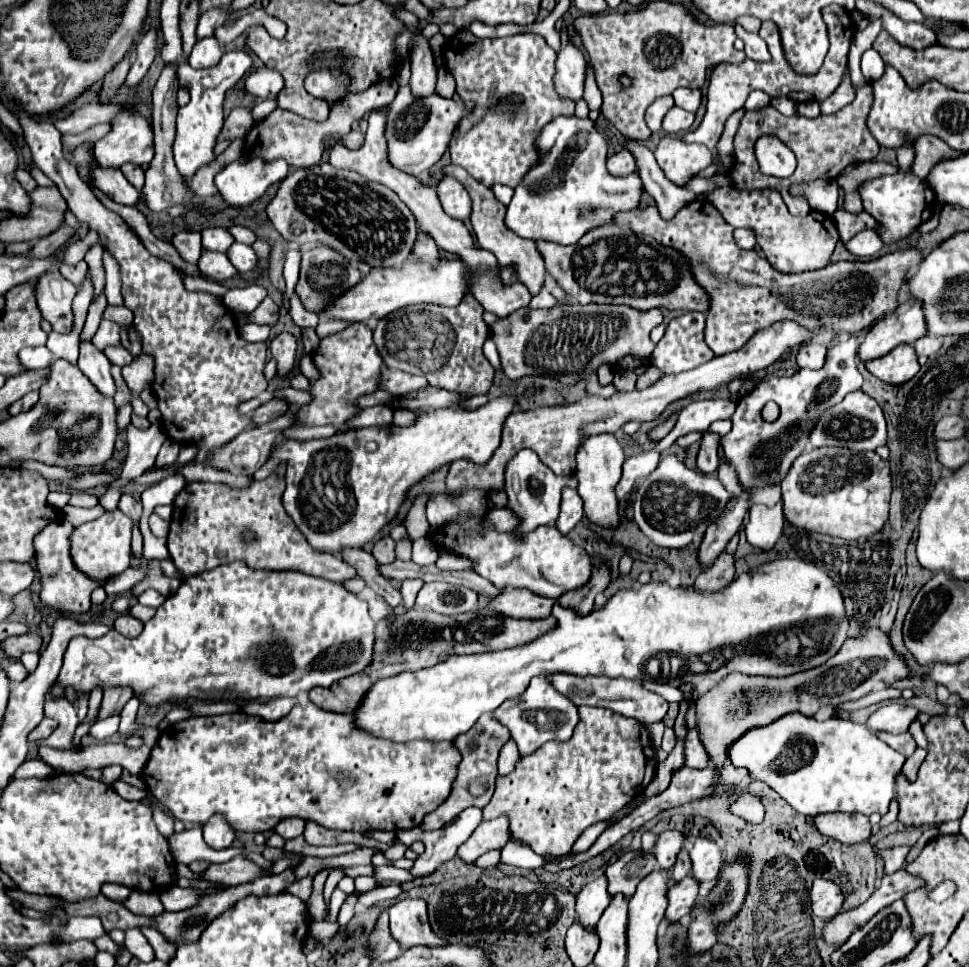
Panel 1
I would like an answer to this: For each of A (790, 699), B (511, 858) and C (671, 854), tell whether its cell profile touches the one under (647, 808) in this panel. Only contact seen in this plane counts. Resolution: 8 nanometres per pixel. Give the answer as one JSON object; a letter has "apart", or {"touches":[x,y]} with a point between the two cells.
{"A":{"touches":[712,781]},"B":{"touches":[560,863]},"C":"apart"}

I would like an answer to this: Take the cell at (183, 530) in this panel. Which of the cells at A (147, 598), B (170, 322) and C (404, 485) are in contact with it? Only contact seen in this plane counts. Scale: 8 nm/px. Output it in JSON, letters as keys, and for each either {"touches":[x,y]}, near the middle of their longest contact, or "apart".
{"A":"apart","B":{"touches":[220,483]},"C":{"touches":[299,529]}}

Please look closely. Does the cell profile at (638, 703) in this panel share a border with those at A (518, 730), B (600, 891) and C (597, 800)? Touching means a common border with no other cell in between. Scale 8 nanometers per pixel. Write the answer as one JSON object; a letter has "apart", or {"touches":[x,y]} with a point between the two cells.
{"A":{"touches":[559,691]},"B":"apart","C":{"touches":[614,711]}}

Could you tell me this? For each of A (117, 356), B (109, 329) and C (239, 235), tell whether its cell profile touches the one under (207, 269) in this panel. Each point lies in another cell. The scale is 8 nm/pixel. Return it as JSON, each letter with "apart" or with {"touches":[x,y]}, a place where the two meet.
{"A":"apart","B":"apart","C":"apart"}

